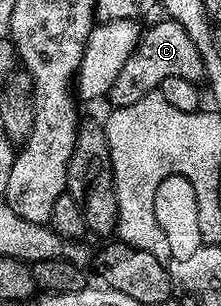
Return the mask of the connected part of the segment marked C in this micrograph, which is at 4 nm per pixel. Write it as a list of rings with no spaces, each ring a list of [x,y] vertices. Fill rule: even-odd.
[[[162,19],[151,30],[144,32],[139,38],[139,44],[132,51],[129,59],[125,61],[125,67],[121,67],[117,79],[113,79],[113,87],[109,94],[112,106],[132,105],[137,103],[146,93],[158,90],[159,84],[170,77],[180,77],[199,83],[204,80],[203,60],[185,31],[177,22],[170,19]]]

